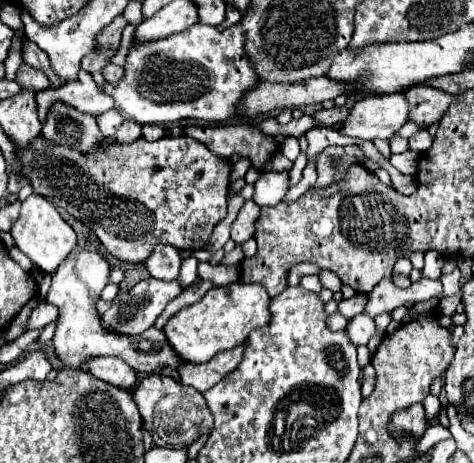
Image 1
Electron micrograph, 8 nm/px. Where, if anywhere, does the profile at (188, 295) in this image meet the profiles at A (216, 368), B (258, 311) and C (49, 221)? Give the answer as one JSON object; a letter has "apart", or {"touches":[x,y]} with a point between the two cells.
{"A":"apart","B":{"touches":[187,305]},"C":"apart"}

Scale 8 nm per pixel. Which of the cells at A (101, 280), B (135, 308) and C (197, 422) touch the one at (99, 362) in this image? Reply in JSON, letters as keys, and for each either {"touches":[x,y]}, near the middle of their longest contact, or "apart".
{"A":{"touches":[116,357]},"B":"apart","C":{"touches":[135,383]}}

